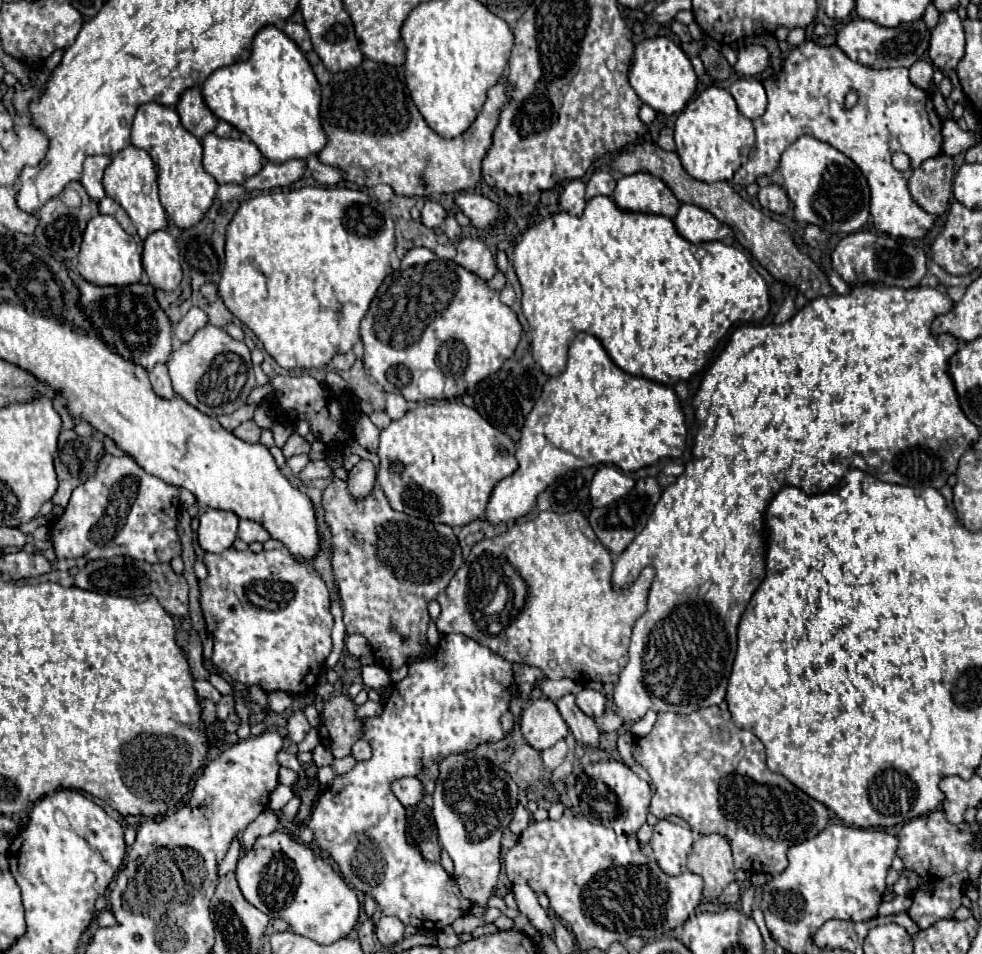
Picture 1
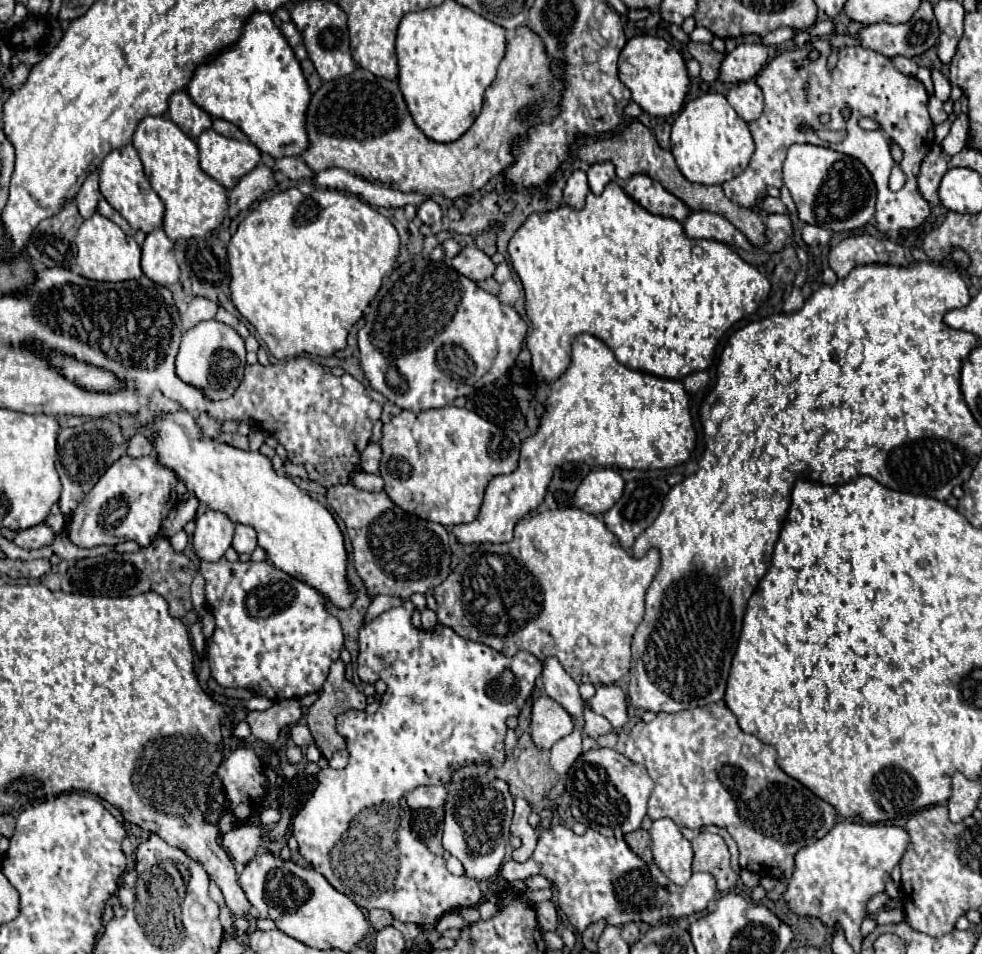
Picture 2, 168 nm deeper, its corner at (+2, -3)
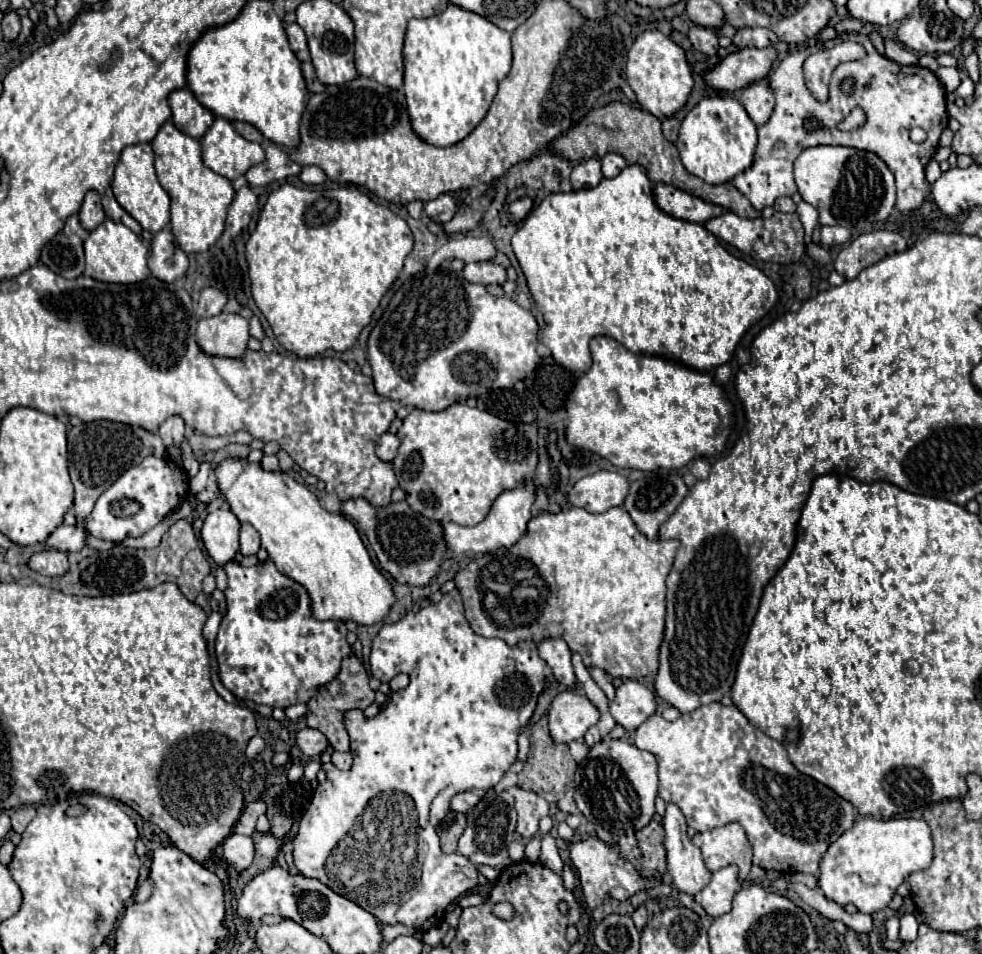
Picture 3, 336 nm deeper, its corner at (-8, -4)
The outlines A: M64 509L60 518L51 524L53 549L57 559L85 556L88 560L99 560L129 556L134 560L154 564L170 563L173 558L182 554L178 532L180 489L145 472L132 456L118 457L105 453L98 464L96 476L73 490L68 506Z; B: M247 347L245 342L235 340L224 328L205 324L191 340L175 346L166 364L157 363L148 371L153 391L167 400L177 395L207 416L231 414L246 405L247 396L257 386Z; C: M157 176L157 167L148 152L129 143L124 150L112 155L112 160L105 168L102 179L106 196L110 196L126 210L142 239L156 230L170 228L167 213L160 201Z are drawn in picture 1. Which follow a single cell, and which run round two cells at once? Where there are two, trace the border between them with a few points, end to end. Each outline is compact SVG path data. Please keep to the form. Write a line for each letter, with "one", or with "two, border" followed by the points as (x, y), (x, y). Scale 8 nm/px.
A: one
B: two, border (166, 364), (171, 387), (176, 394)
C: one

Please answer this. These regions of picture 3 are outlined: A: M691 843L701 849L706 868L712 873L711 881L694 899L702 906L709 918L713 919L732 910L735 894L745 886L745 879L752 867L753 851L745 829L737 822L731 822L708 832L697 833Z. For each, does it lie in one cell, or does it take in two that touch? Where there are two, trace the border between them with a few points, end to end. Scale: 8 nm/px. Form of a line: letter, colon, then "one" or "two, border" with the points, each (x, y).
A: two, border (711, 872), (733, 863), (737, 867), (738, 878), (744, 883)

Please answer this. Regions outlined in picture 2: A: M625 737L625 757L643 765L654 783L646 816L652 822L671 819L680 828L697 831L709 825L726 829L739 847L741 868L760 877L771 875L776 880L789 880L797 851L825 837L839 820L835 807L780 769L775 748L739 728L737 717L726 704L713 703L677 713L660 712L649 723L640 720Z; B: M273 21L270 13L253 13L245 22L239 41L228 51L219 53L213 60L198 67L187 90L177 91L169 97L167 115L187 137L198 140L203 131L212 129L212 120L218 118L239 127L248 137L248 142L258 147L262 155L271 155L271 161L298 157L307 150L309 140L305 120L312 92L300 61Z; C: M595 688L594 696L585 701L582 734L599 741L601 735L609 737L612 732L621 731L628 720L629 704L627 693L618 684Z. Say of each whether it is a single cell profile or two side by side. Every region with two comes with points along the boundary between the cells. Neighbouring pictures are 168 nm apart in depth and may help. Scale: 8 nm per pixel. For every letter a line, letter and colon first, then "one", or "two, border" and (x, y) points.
A: one
B: two, border (187, 90), (186, 92), (190, 98), (213, 118)
C: two, border (585, 704), (597, 714), (602, 715), (615, 730)

